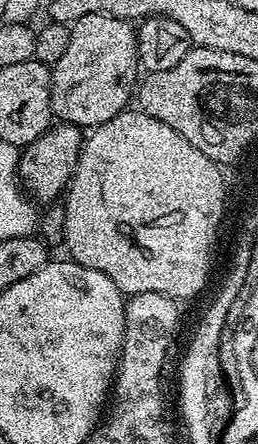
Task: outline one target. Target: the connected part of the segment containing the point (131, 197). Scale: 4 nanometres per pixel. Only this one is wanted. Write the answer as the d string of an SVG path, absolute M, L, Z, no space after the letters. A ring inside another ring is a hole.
M125 109L117 117L105 121L84 138L77 169L65 192L64 244L65 251L71 254L68 255L70 262L80 263L89 269L97 269L97 273L105 273L105 277L109 277L109 281L113 281L113 285L117 285L117 289L127 297L154 290L168 291L175 295L190 295L203 283L207 272L208 248L211 247L212 236L216 236L220 229L218 226L220 212L229 203L227 187L223 184L223 175L219 171L222 171L220 164L205 157L201 149L189 145L189 141L185 141L181 133L169 129L169 125L157 121L157 117L149 117L144 111Z

